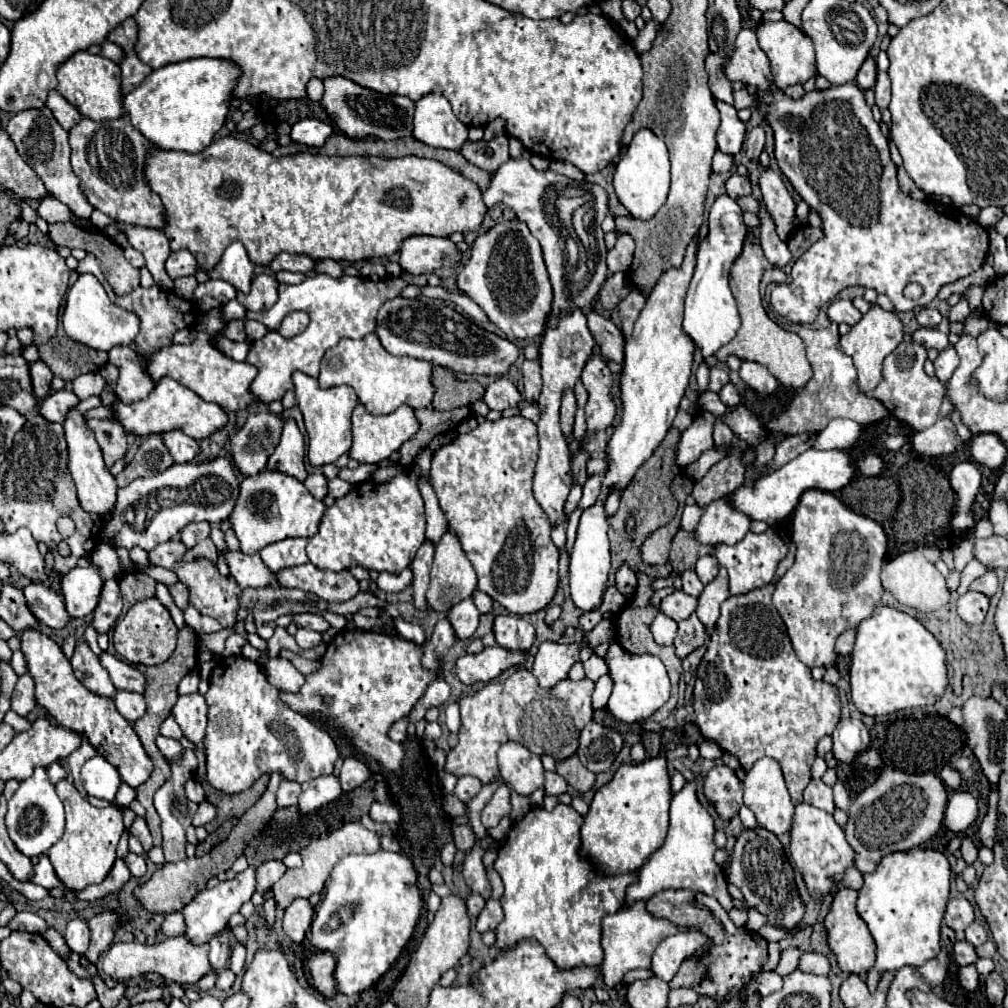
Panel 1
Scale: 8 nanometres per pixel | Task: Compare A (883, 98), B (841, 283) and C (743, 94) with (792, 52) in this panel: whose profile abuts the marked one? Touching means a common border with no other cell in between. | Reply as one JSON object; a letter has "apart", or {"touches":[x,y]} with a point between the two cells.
{"A":"apart","B":{"touches":[777,85]},"C":"apart"}

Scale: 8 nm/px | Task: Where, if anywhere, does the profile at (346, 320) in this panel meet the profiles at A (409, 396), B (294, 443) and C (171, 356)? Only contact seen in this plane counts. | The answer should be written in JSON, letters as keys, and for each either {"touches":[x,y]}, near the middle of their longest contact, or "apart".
{"A":{"touches":[336,344]},"B":"apart","C":{"touches":[253,379]}}

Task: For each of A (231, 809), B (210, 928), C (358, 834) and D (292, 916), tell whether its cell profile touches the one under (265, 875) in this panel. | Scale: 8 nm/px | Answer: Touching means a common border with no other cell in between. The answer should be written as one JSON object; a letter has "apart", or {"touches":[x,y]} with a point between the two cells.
{"A":"apart","B":{"touches":[255,879]},"C":{"touches":[278,880]},"D":"apart"}

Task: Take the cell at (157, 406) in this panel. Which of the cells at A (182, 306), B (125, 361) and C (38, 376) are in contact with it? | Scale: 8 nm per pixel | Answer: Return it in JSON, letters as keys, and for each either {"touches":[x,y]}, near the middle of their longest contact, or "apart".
{"A":"apart","B":{"touches":[137,400]},"C":"apart"}

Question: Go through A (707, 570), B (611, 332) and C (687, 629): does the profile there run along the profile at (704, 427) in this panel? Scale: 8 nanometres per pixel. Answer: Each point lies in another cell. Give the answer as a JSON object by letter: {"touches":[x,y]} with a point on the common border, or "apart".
{"A":"apart","B":"apart","C":"apart"}

